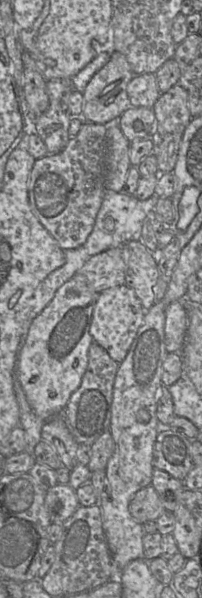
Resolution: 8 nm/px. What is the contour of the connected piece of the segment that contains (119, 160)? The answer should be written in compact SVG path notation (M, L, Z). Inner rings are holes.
M109 121L104 124L107 127L107 138L109 141L108 170L106 177L106 191L121 191L124 189L127 173L131 168L129 149L131 142L123 135L120 127L116 126L117 121Z

